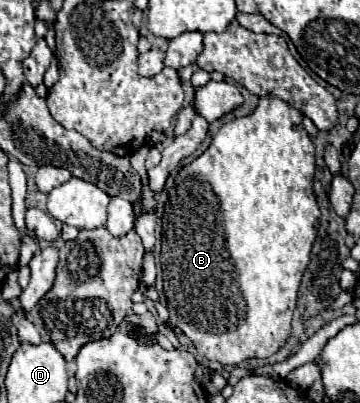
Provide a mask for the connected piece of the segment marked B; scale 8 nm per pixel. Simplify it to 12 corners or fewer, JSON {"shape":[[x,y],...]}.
{"shape":[[263,96],[165,204],[163,288],[207,360],[287,342],[315,146]]}

